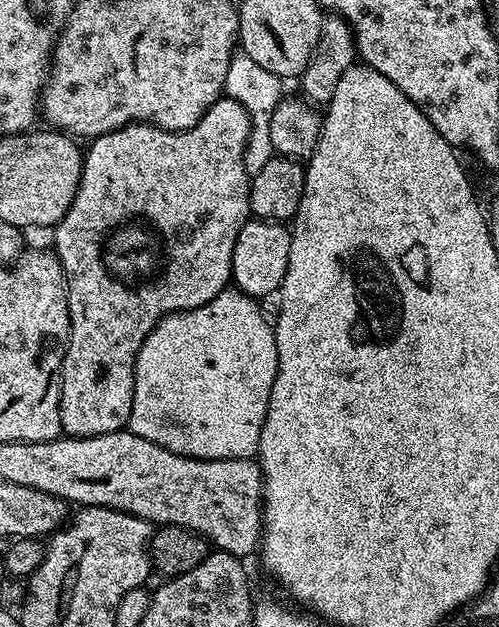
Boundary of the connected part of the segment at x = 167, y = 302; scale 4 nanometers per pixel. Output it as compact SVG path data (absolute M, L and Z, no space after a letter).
M222 96L200 118L195 125L186 130L161 130L158 126L134 124L124 126L101 134L88 143L83 154L81 179L75 192L75 200L63 220L57 223L52 231L52 249L55 251L67 280L67 300L69 301L69 342L65 346L65 359L61 365L61 429L66 435L74 438L90 438L96 434L110 434L116 430L126 429L131 416L133 403L133 373L137 363L137 353L143 340L155 328L155 324L166 314L174 314L176 310L199 308L219 292L230 285L233 269L231 256L235 248L235 236L239 236L239 228L250 217L249 184L251 175L245 171L243 152L249 139L251 127L249 117L235 99Z

